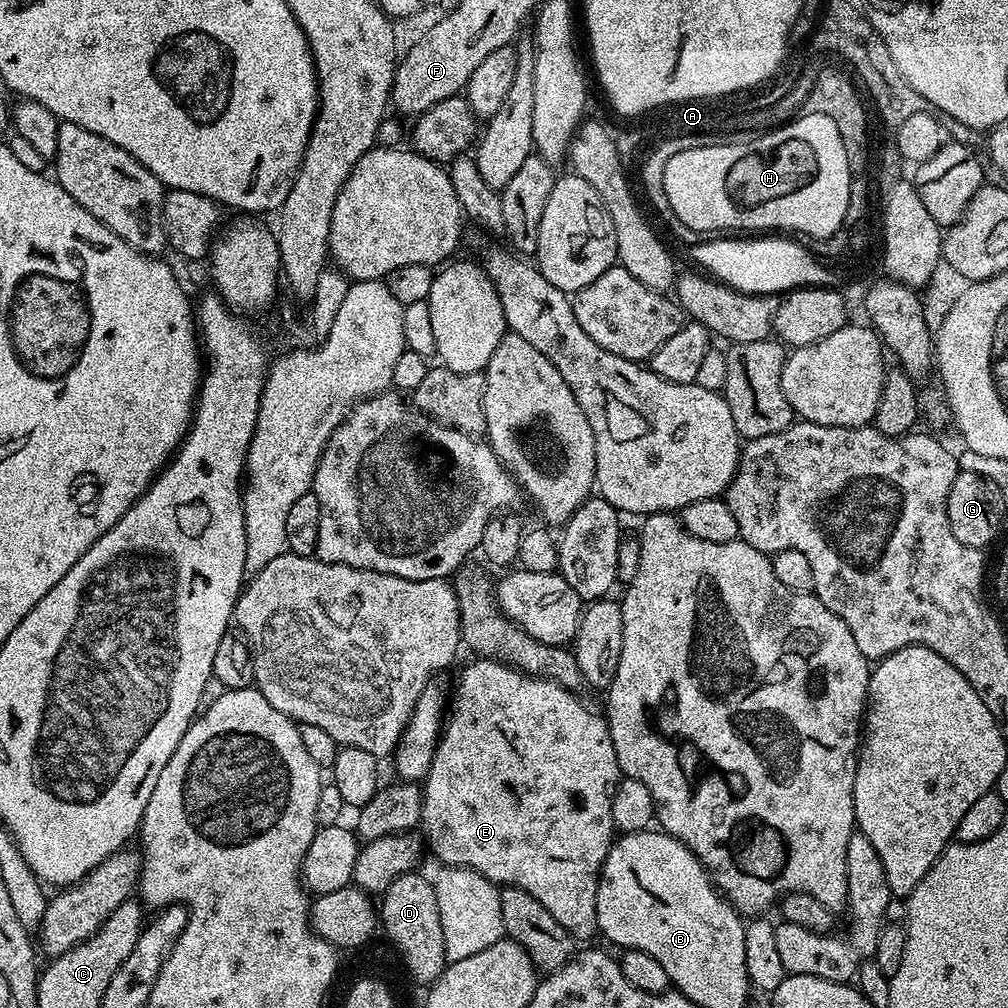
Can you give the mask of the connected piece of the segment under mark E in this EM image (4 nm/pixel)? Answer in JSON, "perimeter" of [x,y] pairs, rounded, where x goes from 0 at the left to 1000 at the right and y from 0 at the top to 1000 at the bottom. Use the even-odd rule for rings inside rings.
{"perimeter":[[[479,653],[469,654],[469,659],[464,659],[456,667],[456,672],[452,675],[452,683],[450,679],[450,686],[446,690],[446,705],[442,710],[442,717],[438,723],[438,729],[433,747],[431,748],[431,756],[427,760],[425,770],[419,775],[419,785],[421,788],[421,795],[419,796],[419,812],[417,817],[420,832],[429,840],[429,845],[438,854],[440,859],[447,859],[449,861],[468,861],[471,865],[477,865],[483,873],[488,874],[493,879],[503,879],[505,881],[517,881],[522,883],[522,887],[526,887],[534,895],[538,895],[538,899],[542,899],[542,903],[546,903],[546,907],[550,911],[550,915],[557,917],[560,922],[572,934],[583,933],[588,928],[592,928],[593,922],[591,919],[591,881],[595,877],[595,860],[601,855],[603,844],[606,843],[609,836],[609,822],[607,820],[607,787],[609,785],[609,776],[616,773],[617,767],[613,760],[613,752],[609,748],[609,736],[605,732],[605,724],[603,723],[603,715],[598,709],[595,710],[591,706],[586,706],[581,699],[574,693],[576,692],[572,688],[562,685],[558,681],[554,681],[549,675],[542,675],[539,671],[525,671],[523,667],[515,667],[513,663],[508,663],[505,659],[496,659],[493,655],[481,655]]]}

